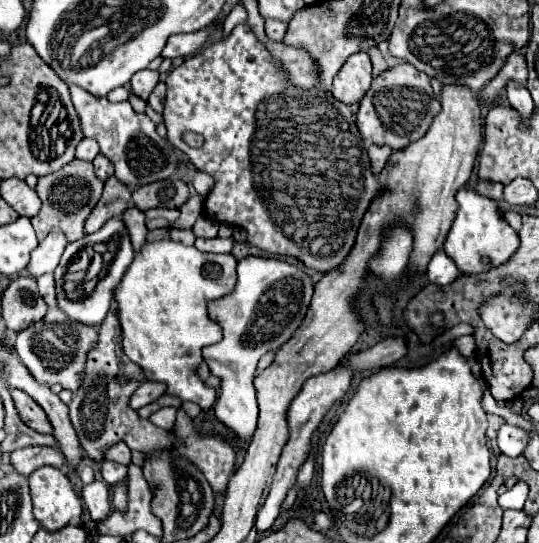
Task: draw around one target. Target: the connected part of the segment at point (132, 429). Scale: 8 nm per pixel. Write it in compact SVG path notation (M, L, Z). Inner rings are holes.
M114 308L110 310L110 314L106 316L104 324L98 330L100 330L98 346L88 356L86 372L82 374L82 388L76 392L76 396L68 404L70 420L78 432L84 452L94 462L102 462L106 448L110 448L112 444L116 444L120 440L124 440L132 450L140 450L144 454L148 454L152 450L166 450L166 448L174 446L176 440L170 436L170 432L154 426L150 420L138 418L138 414L128 404L130 396L138 388L136 384L144 380L144 372L122 352L122 330L118 324L118 316L114 316ZM118 374L126 374L136 380L130 380L130 384L120 386L114 380L114 376L118 376Z

